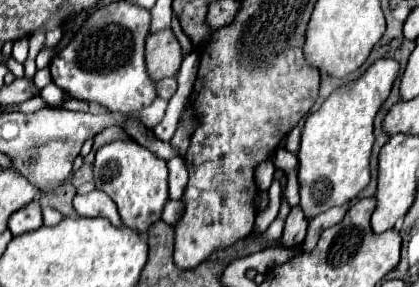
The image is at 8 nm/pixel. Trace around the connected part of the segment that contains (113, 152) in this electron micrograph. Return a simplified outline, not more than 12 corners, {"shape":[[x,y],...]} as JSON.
{"shape":[[133,140],[97,150],[95,188],[127,228],[161,220],[167,162]]}

